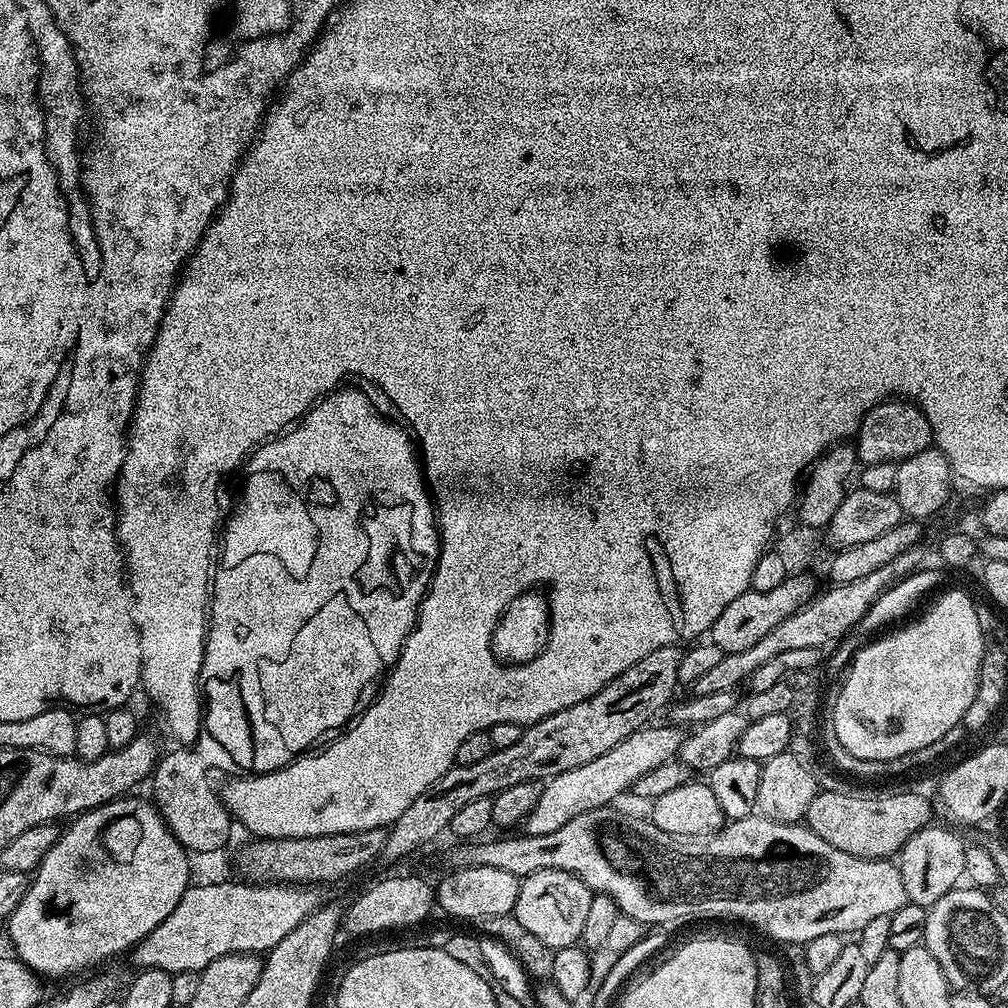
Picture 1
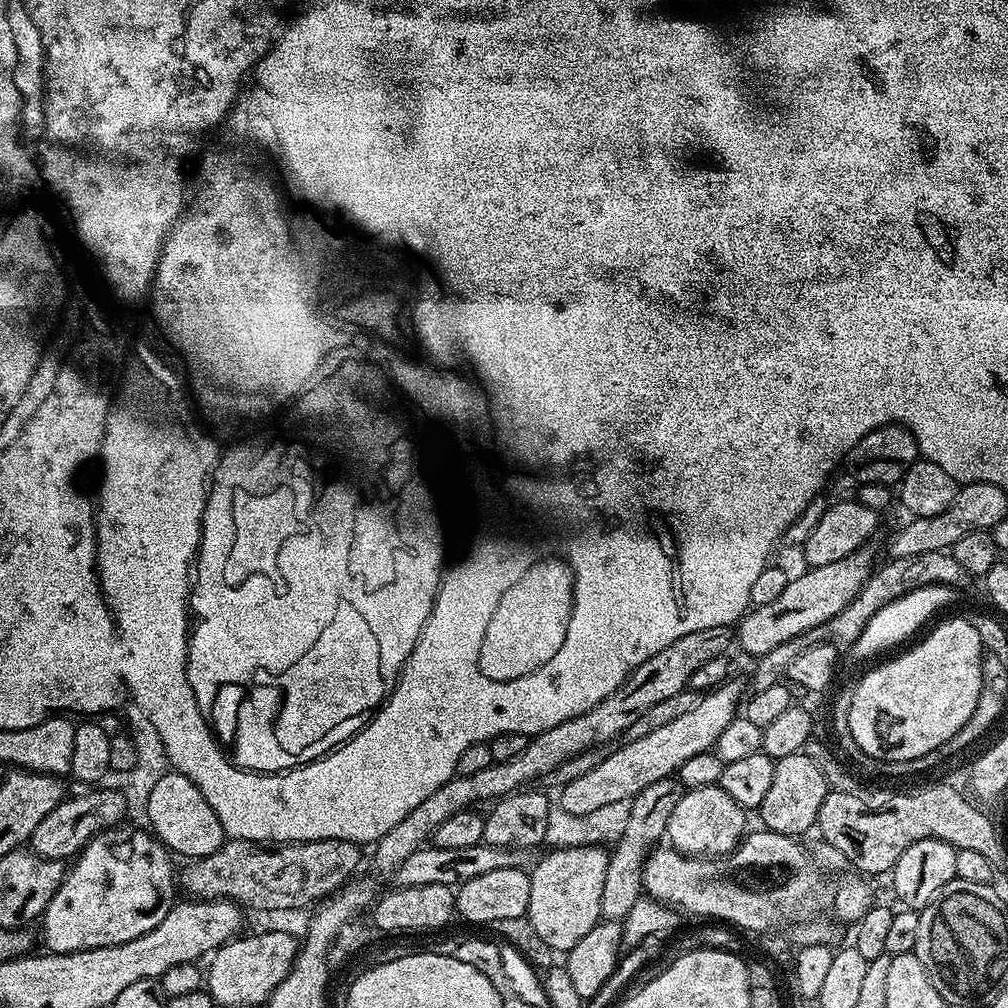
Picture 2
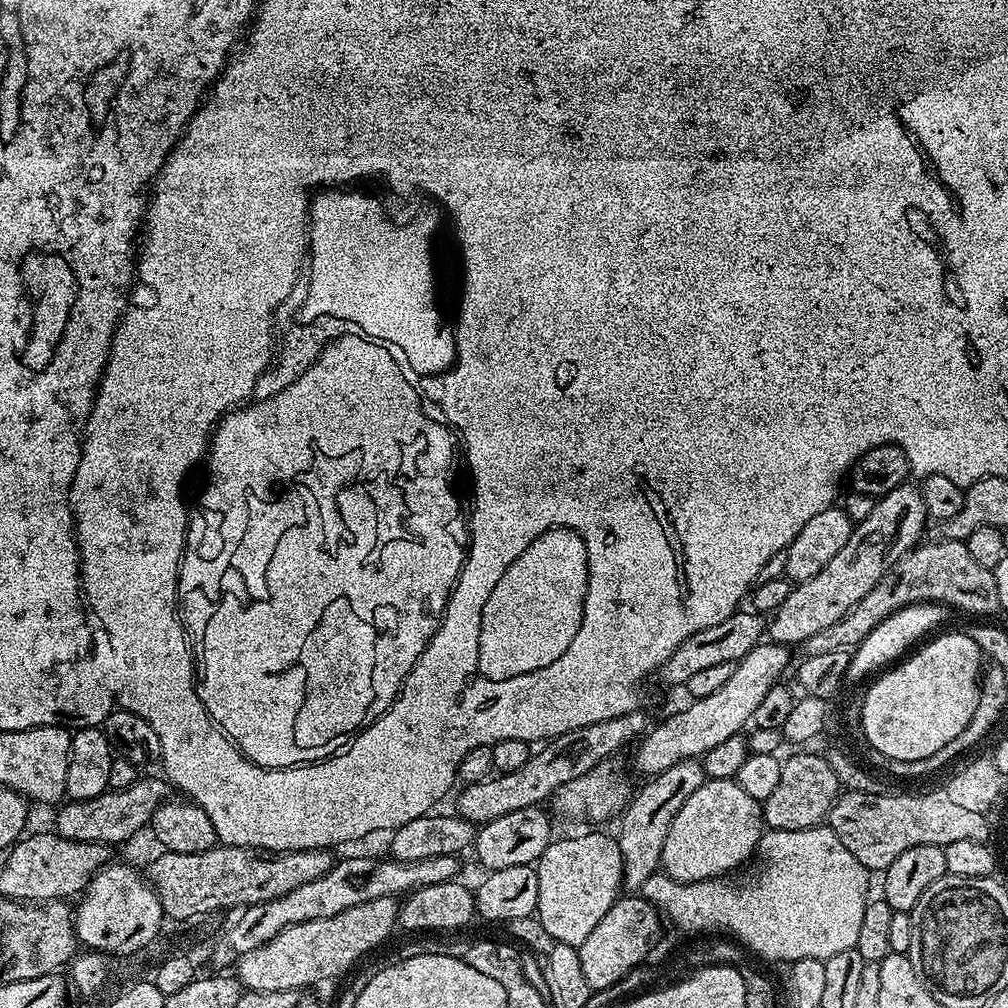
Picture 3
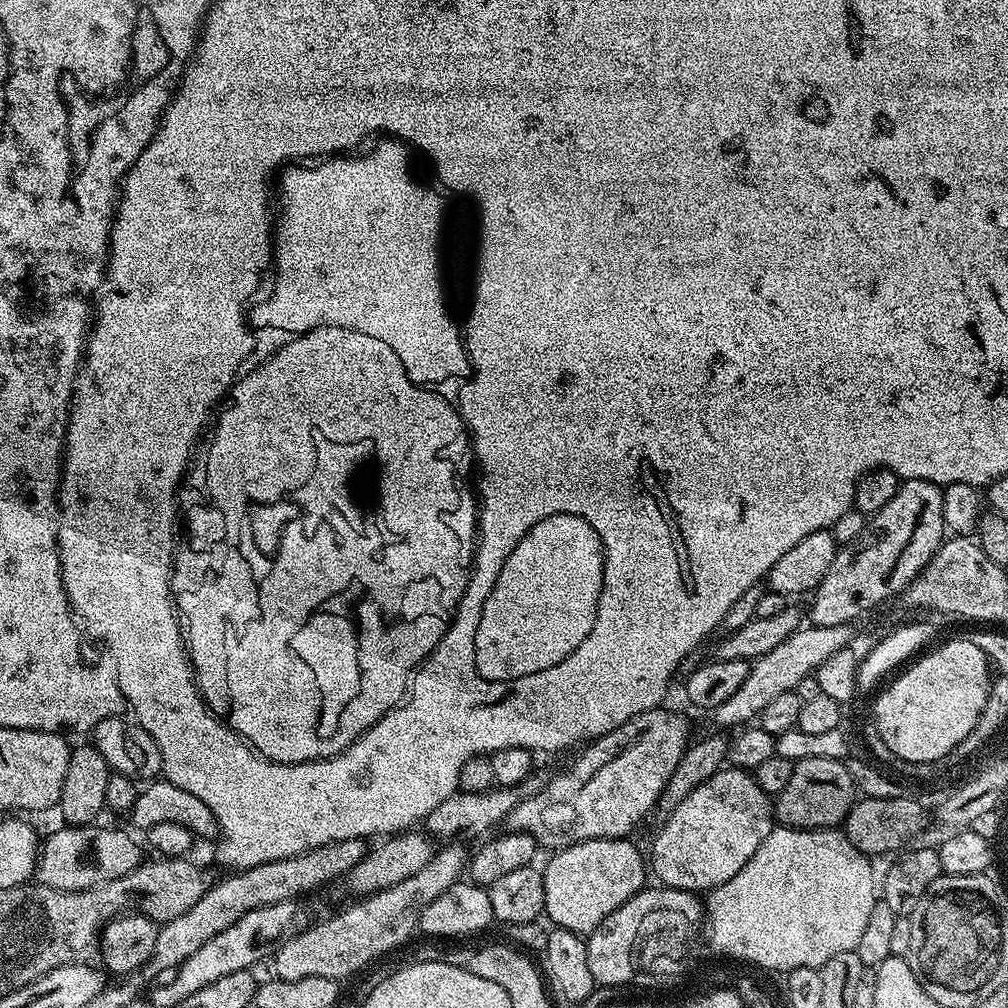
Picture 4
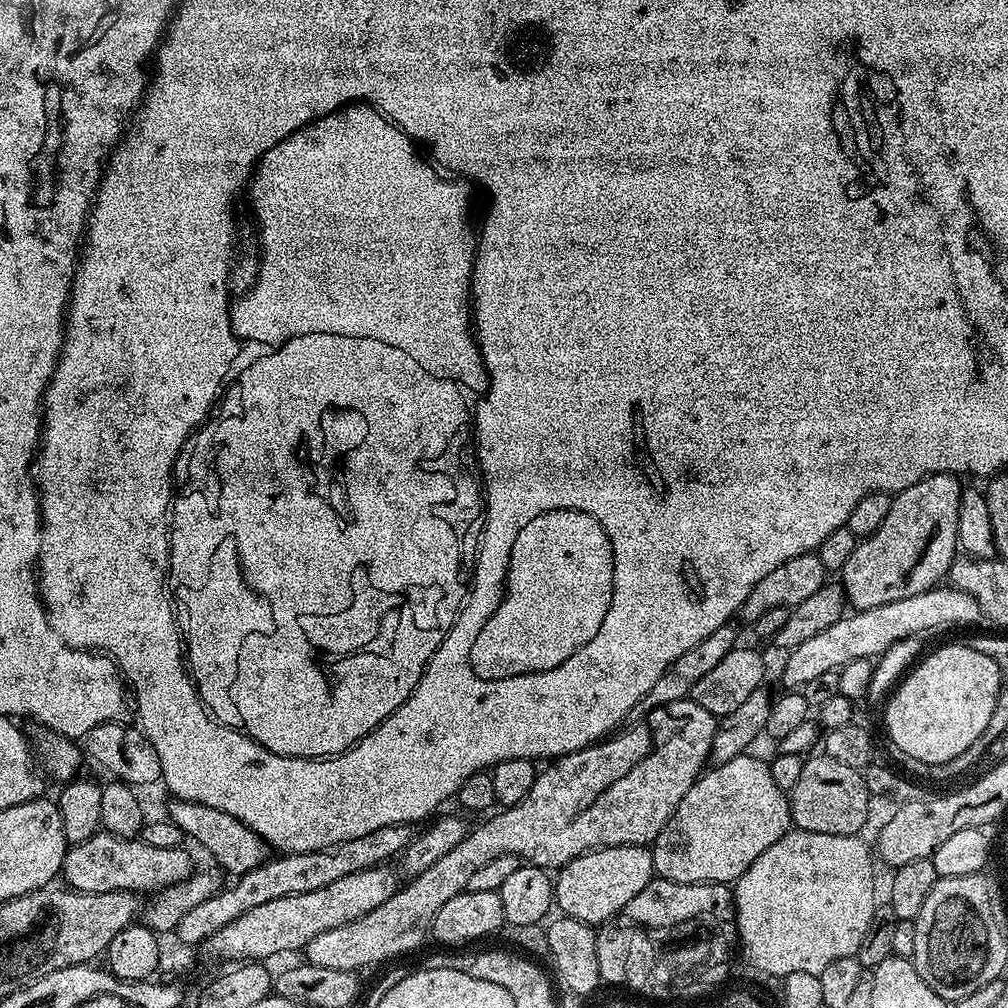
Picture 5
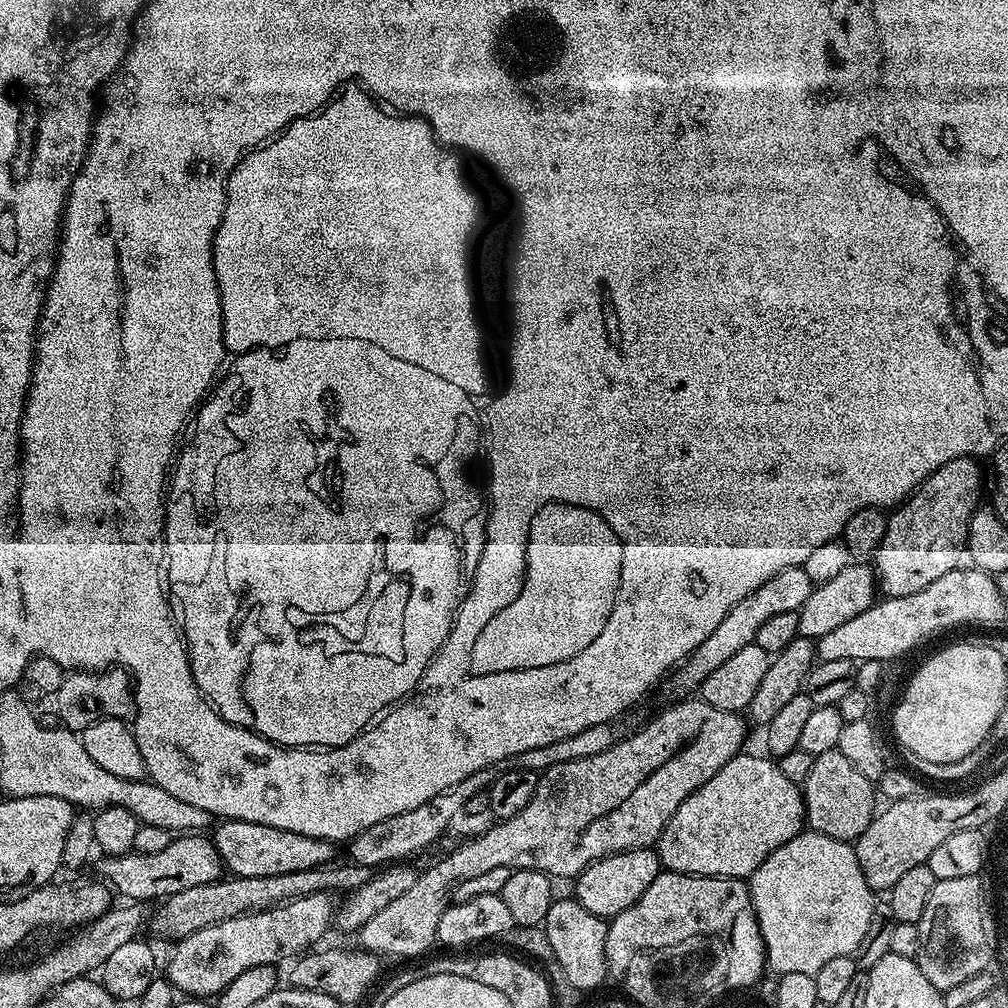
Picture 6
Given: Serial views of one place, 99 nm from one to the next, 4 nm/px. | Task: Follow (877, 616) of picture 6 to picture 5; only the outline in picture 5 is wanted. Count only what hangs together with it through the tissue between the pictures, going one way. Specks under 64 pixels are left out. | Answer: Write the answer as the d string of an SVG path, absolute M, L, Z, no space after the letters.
M937 586L922 594L914 594L914 598L874 606L874 610L853 611L787 653L783 687L788 690L803 689L804 684L827 672L836 672L846 662L854 662L854 658L879 658L890 646L903 639L944 628L947 624L972 624L981 616L980 606L974 597L953 586Z

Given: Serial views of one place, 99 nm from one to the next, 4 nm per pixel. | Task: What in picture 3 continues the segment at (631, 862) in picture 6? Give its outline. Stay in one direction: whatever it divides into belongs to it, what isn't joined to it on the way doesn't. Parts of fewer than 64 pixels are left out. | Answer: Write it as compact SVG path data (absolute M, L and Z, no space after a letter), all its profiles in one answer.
M584 832L581 836L553 839L536 861L538 906L536 919L542 922L553 942L579 949L594 926L606 918L606 910L622 895L624 863L616 836L604 832Z

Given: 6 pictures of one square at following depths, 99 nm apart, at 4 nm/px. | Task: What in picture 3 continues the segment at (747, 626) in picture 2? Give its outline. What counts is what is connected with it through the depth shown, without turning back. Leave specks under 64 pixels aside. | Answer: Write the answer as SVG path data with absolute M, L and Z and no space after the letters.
M899 484L890 494L879 497L870 518L853 527L842 550L834 554L814 578L793 587L790 598L786 598L767 621L766 636L771 643L800 646L820 630L833 626L857 606L903 556L921 543L924 523L929 523L930 517L919 487L910 485Z

